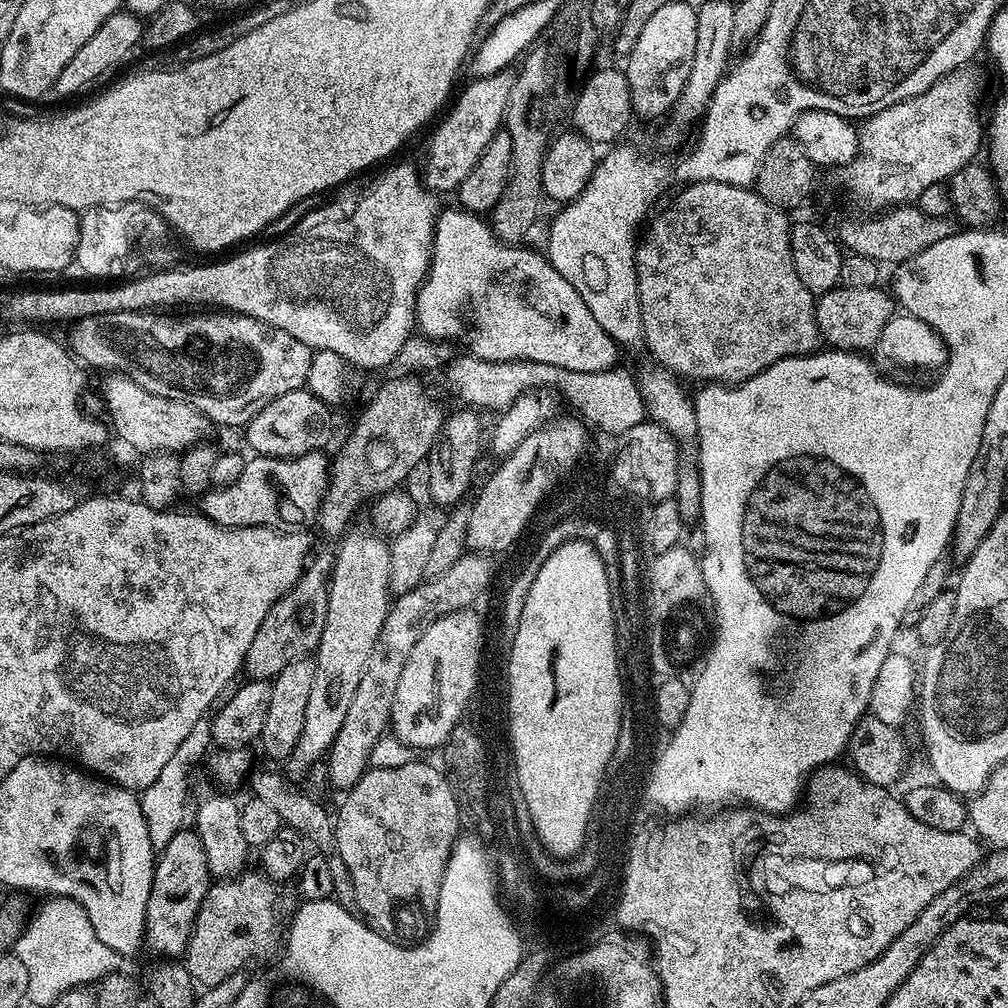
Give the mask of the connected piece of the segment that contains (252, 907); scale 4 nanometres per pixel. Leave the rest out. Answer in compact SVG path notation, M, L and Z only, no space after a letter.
M245 870L238 873L237 876L229 876L227 878L217 879L215 882L209 883L208 893L202 898L202 906L198 910L196 915L196 921L192 923L192 933L188 936L188 947L184 949L182 953L182 963L186 969L187 975L191 977L197 985L203 986L204 988L209 988L214 986L218 982L224 981L226 978L230 978L230 974L239 972L241 970L247 969L249 966L248 959L255 954L260 948L260 943L271 934L272 930L276 926L276 888L277 885L273 881L269 880L263 872L259 870Z

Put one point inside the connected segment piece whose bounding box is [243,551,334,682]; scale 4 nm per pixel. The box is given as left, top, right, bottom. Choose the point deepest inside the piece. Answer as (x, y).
(292, 629)

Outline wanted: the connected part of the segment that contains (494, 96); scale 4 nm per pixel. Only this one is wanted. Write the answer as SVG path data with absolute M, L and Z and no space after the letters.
M508 70L475 78L470 82L472 84L465 86L464 93L457 100L455 97L451 101L450 107L443 113L444 121L432 132L428 153L424 156L424 168L422 164L422 179L429 192L455 193L462 178L466 178L466 174L474 170L478 158L482 156L482 150L486 150L486 146L490 144L490 138L501 131L506 106L510 102L513 79L513 73Z

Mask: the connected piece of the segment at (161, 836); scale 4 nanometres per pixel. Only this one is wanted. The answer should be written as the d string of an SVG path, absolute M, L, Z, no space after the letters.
M204 722L196 724L194 730L190 730L190 734L186 734L182 746L178 746L178 750L174 750L170 762L166 762L166 766L162 766L162 774L158 774L158 778L154 778L154 782L150 782L150 786L146 786L139 793L140 810L142 818L145 819L149 842L153 849L164 848L166 842L170 842L170 838L185 827L184 819L187 816L189 819L190 816L190 804L188 808L188 770L190 764L196 764L200 759L201 763L205 759L211 744L212 733L209 725Z

